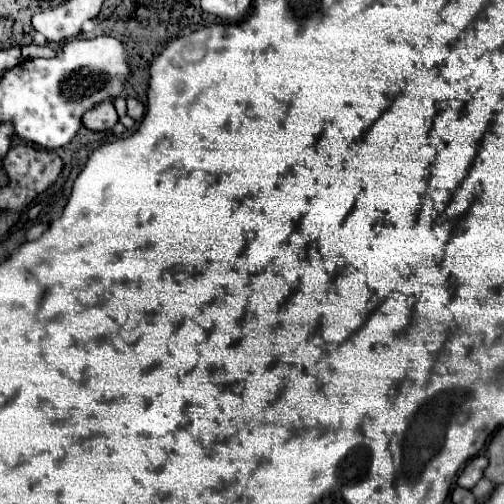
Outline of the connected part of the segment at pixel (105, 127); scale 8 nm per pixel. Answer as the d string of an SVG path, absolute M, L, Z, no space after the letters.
M109 101L97 105L97 109L91 109L89 113L83 115L83 125L89 131L109 131L117 121L119 121L117 111Z

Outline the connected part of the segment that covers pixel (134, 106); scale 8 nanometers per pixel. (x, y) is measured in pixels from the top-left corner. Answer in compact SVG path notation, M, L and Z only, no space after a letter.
M127 97L127 113L133 117L133 119L141 119L145 114L145 105L136 98Z

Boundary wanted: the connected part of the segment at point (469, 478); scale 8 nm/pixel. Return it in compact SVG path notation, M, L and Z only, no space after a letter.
M485 455L473 457L473 459L467 463L467 467L461 471L461 475L459 475L459 479L457 479L457 485L463 487L463 489L473 489L473 485L483 477L485 465L487 465L487 457L485 457Z

